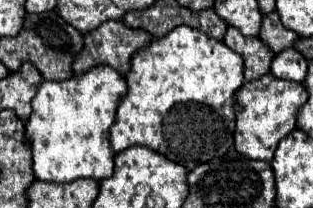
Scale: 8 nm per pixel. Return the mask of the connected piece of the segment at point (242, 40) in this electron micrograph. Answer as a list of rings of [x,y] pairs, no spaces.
[[[228,27],[222,41],[230,49],[234,49],[236,53],[242,55],[246,81],[254,81],[270,71],[270,61],[274,55],[270,53],[270,49],[266,49],[266,45],[262,45],[262,41],[258,37],[246,37],[238,29]]]

